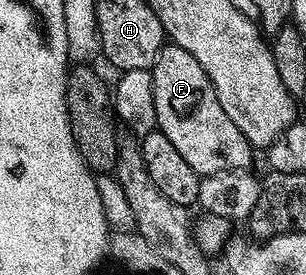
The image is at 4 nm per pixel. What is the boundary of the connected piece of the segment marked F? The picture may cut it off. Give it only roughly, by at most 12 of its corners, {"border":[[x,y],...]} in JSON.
{"border":[[163,44],[157,132],[199,175],[251,168],[204,68]]}

